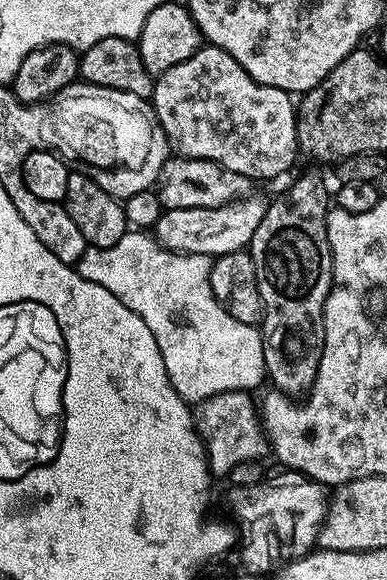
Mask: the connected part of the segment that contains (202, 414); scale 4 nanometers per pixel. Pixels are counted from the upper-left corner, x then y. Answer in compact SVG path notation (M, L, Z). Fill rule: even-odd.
M225 391L219 395L213 395L197 404L193 412L194 428L198 430L198 435L202 439L202 445L206 448L206 462L210 465L211 476L229 476L230 470L241 463L253 463L261 460L262 454L267 454L268 444L262 430L262 420L259 408L250 400L251 396L244 391Z

